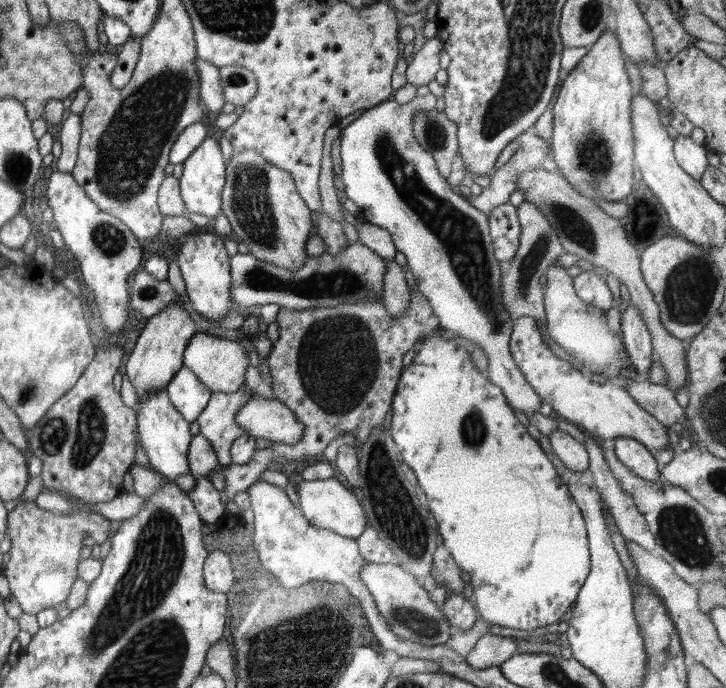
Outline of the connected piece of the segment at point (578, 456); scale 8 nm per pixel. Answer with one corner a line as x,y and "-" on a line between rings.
554,429
549,436
552,450
572,471
585,471
589,467
589,454
584,445
568,432

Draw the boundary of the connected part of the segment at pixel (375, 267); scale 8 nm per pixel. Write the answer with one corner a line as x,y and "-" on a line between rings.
359,241
350,244
341,253
334,254
323,253
321,256
311,256
304,262
301,270
286,271
281,270
280,266
274,266
272,262
264,262
252,254
236,254
230,259
230,298
232,304
240,309
249,306
278,304
288,310
302,310
312,308
336,308
340,304
360,304
380,300
383,298
384,280
386,273
386,261
376,255
372,250
360,244

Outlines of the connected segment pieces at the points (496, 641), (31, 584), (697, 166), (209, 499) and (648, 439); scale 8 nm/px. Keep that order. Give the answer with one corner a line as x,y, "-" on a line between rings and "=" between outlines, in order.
489,633
477,640
475,648
465,658
470,666
484,669
500,666
508,657
516,653
516,650
517,644
514,638
=
20,499
7,517
6,537
12,539
12,548
7,552
10,560
1,571
8,579
10,594
16,597
23,612
30,614
38,614
45,608
56,608
68,598
77,577
84,537
91,535
100,545
110,534
110,521
86,508
64,516
42,510
29,499
=
680,134
673,140
673,151
678,164
692,178
700,181
709,166
706,160
706,146
696,144
692,138
=
209,476
196,477
195,483
194,489
186,494
194,502
194,508
203,521
217,522
226,513
221,502
221,492
214,488
=
521,316
514,319
514,328
509,340
509,350
511,351
512,359
519,366
520,372
524,374
526,380
528,380
528,384
531,384
532,388
538,393
541,402
550,404
561,416
560,418
566,419
577,426
583,426
586,433
592,434
608,443
611,443
616,438
633,438
643,444
649,451
652,449
674,448
668,438
666,427
660,424
648,411
645,411
628,394
627,390
615,383
596,383
574,368
572,361
562,360
562,358
558,358
556,354
553,354
552,350
544,342
541,336
540,324
535,318

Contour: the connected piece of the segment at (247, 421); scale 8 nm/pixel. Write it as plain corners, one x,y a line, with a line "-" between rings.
253,395
252,398
246,402
246,405
238,410
236,423
238,423
240,427
244,427
244,432
252,435
255,439
265,438
272,442
288,444
288,446
294,446
294,444
300,442
302,436
304,436
304,423
298,421
298,417
292,413
292,410
284,403
264,396

